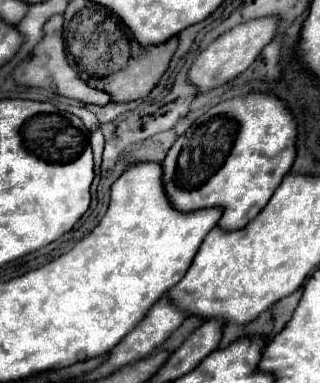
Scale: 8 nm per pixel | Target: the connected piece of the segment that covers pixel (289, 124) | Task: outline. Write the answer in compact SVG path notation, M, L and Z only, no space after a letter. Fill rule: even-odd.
M250 92L246 96L236 96L212 106L202 114L168 150L162 168L164 168L164 190L170 202L178 210L196 210L196 208L226 208L220 220L224 230L238 230L246 226L270 200L274 190L280 186L282 178L290 172L296 158L296 136L298 124L286 106L284 100L266 92Z

